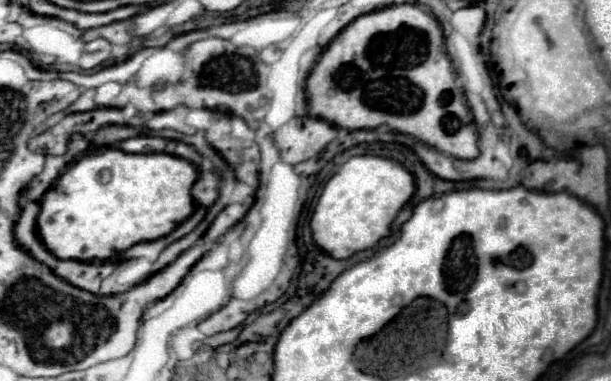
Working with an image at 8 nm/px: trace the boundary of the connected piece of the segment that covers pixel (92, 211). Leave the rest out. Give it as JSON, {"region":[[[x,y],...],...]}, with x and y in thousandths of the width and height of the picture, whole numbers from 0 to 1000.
{"region":[[[173,386],[134,407],[65,522],[62,617],[98,680],[177,685],[232,633],[275,617],[318,554],[314,486],[324,449],[311,423],[275,402],[206,402]]]}

